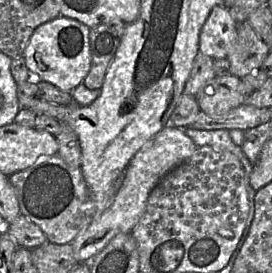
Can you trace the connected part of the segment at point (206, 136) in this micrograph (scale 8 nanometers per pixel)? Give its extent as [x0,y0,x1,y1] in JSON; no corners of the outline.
[183,127,253,175]

